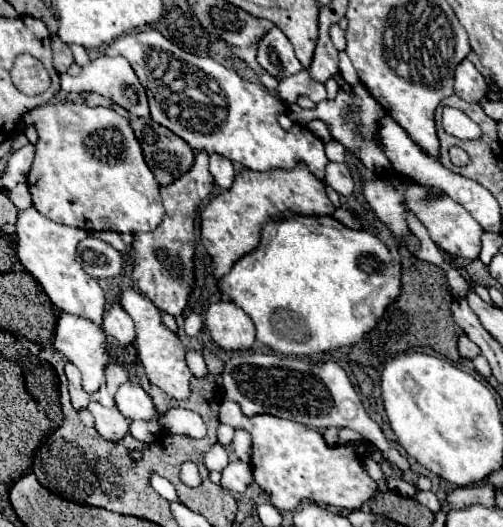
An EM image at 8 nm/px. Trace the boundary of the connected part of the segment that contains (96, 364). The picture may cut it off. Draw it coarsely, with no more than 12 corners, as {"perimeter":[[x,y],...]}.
{"perimeter":[[61,313],[53,345],[81,371],[89,393],[103,385],[111,337]]}

